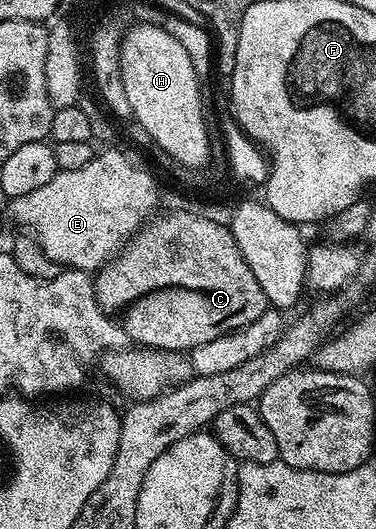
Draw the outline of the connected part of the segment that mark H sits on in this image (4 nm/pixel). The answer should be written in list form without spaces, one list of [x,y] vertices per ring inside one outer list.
[[[160,28],[126,31],[120,44],[120,80],[128,94],[134,121],[151,134],[151,141],[187,167],[208,165],[205,120],[200,117],[200,79],[192,75],[189,56]]]

